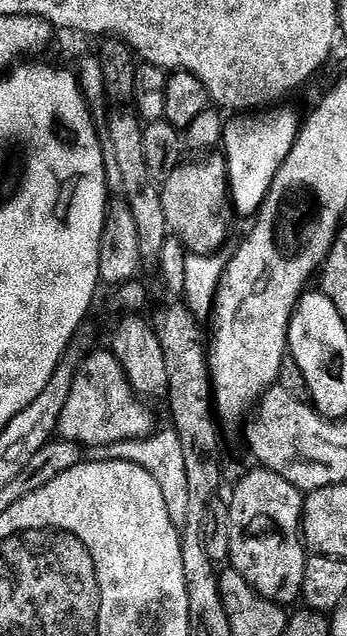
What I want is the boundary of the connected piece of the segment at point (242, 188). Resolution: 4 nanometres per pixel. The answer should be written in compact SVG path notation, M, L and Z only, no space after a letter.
M261 110L256 114L237 114L233 121L224 125L225 139L223 149L225 148L225 160L227 163L229 194L232 207L241 216L256 217L261 211L262 204L269 197L271 186L283 166L283 162L291 154L291 150L297 141L299 131L299 120L293 112L273 112L277 110Z

